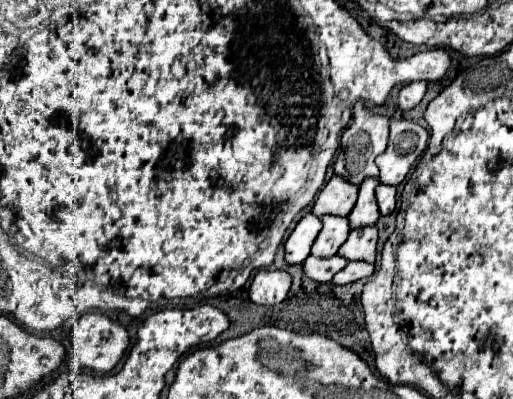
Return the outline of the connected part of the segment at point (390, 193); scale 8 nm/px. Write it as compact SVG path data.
M380 184L376 188L376 200L378 200L382 216L392 214L394 208L396 208L396 188L388 186L388 184Z

